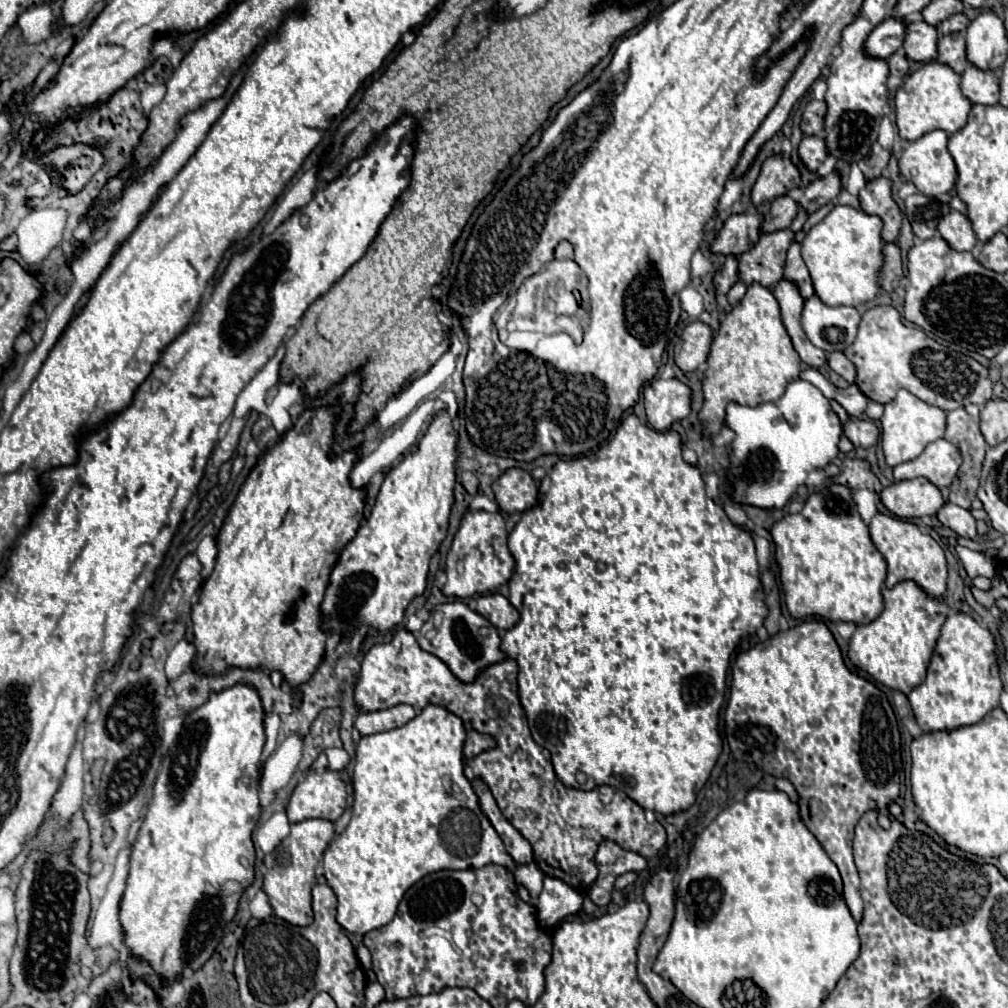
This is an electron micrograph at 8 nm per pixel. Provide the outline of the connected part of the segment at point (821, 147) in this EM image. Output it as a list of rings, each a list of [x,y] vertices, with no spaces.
[[[805,136],[799,144],[799,156],[803,160],[803,164],[815,172],[823,160],[827,158],[827,146],[825,146],[825,140],[819,138],[819,136]]]

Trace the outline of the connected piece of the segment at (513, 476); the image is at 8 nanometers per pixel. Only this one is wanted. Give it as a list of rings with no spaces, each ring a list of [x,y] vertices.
[[[523,468],[505,470],[493,482],[493,492],[499,508],[507,514],[525,512],[537,502],[537,482]]]

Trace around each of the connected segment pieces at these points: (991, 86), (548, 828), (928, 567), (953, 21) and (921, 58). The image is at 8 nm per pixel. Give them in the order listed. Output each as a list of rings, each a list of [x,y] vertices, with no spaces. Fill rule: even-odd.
[[[969,64],[961,74],[961,90],[973,104],[993,106],[999,102],[999,76],[995,70],[977,70]]]
[[[401,628],[395,632],[395,636],[389,644],[373,646],[365,654],[361,670],[363,672],[359,674],[359,682],[355,686],[355,700],[361,710],[373,712],[373,710],[391,708],[397,704],[409,704],[417,712],[421,712],[427,704],[439,704],[439,706],[451,710],[453,714],[457,714],[463,720],[467,730],[477,730],[479,734],[491,734],[495,738],[495,742],[497,742],[495,748],[464,762],[464,774],[469,778],[469,781],[480,778],[485,782],[491,790],[499,810],[503,812],[503,816],[507,816],[507,820],[519,830],[519,834],[525,840],[529,840],[533,854],[535,854],[535,862],[545,876],[559,878],[565,884],[569,884],[571,888],[575,888],[579,892],[587,892],[599,876],[599,870],[595,866],[595,852],[603,840],[613,840],[621,848],[637,852],[643,858],[656,856],[657,852],[666,846],[665,828],[659,822],[653,822],[653,826],[651,826],[645,820],[643,808],[637,802],[633,802],[631,798],[627,798],[625,792],[621,792],[613,786],[597,786],[591,792],[583,792],[583,790],[575,790],[575,788],[565,788],[561,784],[561,780],[553,772],[551,754],[545,748],[541,748],[539,744],[535,744],[535,740],[531,738],[527,718],[525,718],[525,712],[523,712],[523,708],[519,704],[519,696],[517,696],[517,662],[513,662],[511,658],[505,658],[503,662],[497,662],[497,664],[481,670],[481,674],[471,684],[457,682],[457,678],[453,678],[453,672],[449,670],[449,666],[445,666],[445,662],[441,662],[437,656],[421,650],[415,636],[409,630]],[[491,700],[493,700],[493,718],[487,714],[487,704]]]
[[[881,512],[873,516],[869,524],[869,532],[871,532],[871,540],[875,548],[883,554],[887,562],[887,580],[885,580],[887,588],[893,588],[899,580],[913,578],[929,596],[933,598],[943,596],[945,582],[947,582],[947,562],[945,562],[945,554],[941,546],[929,534],[921,532],[921,528],[913,522],[893,518]]]
[[[953,14],[949,18],[945,18],[945,22],[941,22],[939,30],[943,34],[951,34],[951,32],[965,32],[969,26],[969,20],[965,14]]]
[[[925,20],[913,22],[907,28],[905,54],[915,62],[931,62],[937,58],[937,28],[929,26]]]

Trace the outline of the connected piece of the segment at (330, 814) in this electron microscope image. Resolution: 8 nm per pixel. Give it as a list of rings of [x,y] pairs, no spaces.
[[[307,772],[291,794],[287,816],[291,824],[307,818],[325,818],[335,822],[347,806],[345,800],[347,784],[343,782],[341,772]]]

